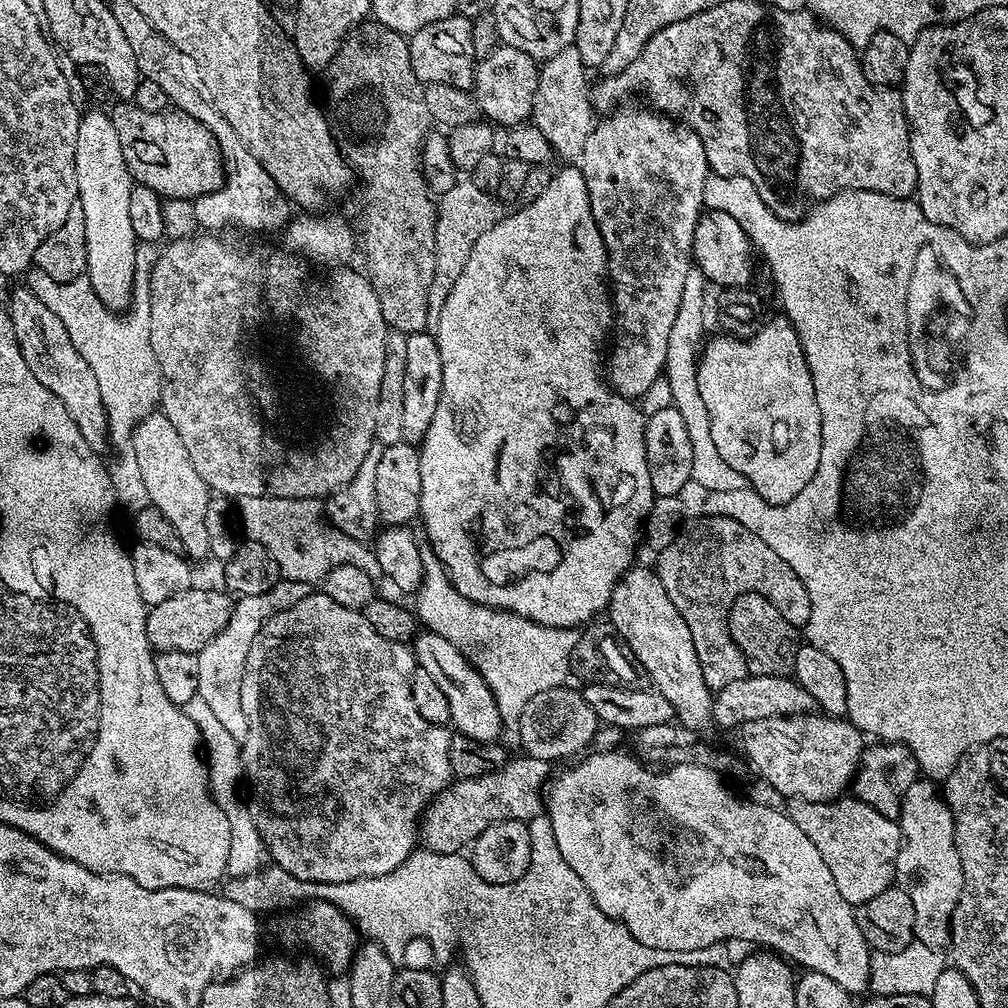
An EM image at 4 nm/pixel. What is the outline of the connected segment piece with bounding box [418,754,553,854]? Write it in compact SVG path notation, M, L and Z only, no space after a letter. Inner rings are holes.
M520 754L517 760L516 757L508 759L501 768L490 774L482 774L478 778L466 778L465 780L453 779L452 783L447 788L443 788L424 809L418 829L419 843L429 852L460 854L476 841L482 834L482 830L490 830L490 826L494 826L498 822L510 822L511 820L532 821L533 818L545 811L546 785L553 775L552 768L553 765L547 760Z

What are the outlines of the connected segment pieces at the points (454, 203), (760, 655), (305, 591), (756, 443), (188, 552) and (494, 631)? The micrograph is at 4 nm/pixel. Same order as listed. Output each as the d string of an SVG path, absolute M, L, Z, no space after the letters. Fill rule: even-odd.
M470 178L459 179L454 186L440 196L437 201L435 224L435 270L434 279L430 282L429 313L427 324L435 328L442 318L442 306L446 306L446 298L450 290L454 290L454 282L458 282L466 258L470 258L475 243L492 226L496 225L502 215L501 203L493 193L486 192L475 186Z
M742 594L738 604L744 607L744 616L733 615L730 624L734 629L736 643L746 658L749 673L753 676L792 676L802 643L801 633L793 624L786 622L782 614L778 614L774 605L765 602L762 594Z
M281 578L266 594L257 596L242 596L235 601L232 609L230 622L213 640L196 655L198 662L198 690L196 694L201 695L203 701L215 713L219 724L227 729L227 733L239 742L243 742L248 733L246 726L246 714L242 710L242 674L246 670L246 654L250 654L250 646L262 630L262 626L274 614L282 610L290 610L290 606L295 606L297 602L302 602L313 592L313 585L306 582L294 582Z
M769 319L761 324L758 331L746 340L727 334L719 334L720 336L714 337L712 341L709 339L703 345L697 366L702 399L706 402L706 408L710 414L710 433L714 438L714 446L718 446L718 452L722 454L726 465L744 475L748 480L748 487L768 504L785 504L798 494L802 494L802 490L806 490L806 482L810 482L814 478L814 470L818 470L818 458L822 458L822 414L818 414L818 398L814 398L814 378L808 369L798 334L787 319L779 319Z
M153 410L146 418L142 418L142 422L138 422L132 431L130 456L138 466L138 474L142 474L142 482L146 482L149 505L162 510L166 522L170 522L178 538L183 555L193 561L207 557L210 536L206 534L206 506L210 489L202 474L194 470L194 462L190 462L190 453L186 451L182 437L163 411Z
M439 562L425 563L424 583L414 599L419 623L427 631L442 634L454 642L456 649L482 674L498 706L503 739L519 741L520 715L526 710L526 702L530 702L534 694L542 694L542 690L563 688L569 683L572 651L578 646L580 632L575 628L542 626L500 608L475 604L458 594Z

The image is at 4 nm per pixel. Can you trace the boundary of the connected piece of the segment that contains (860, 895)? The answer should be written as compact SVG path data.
M843 796L826 803L790 798L787 804L786 811L791 820L822 854L842 898L848 904L857 908L895 883L895 862L903 843L896 820L879 814L855 796Z

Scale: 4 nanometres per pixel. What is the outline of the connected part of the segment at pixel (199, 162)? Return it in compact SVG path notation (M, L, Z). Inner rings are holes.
M116 102L112 106L110 115L122 146L122 158L126 158L135 183L150 186L161 198L188 201L224 186L226 161L220 143L198 118L179 110L150 114L150 110L142 110L134 102Z

